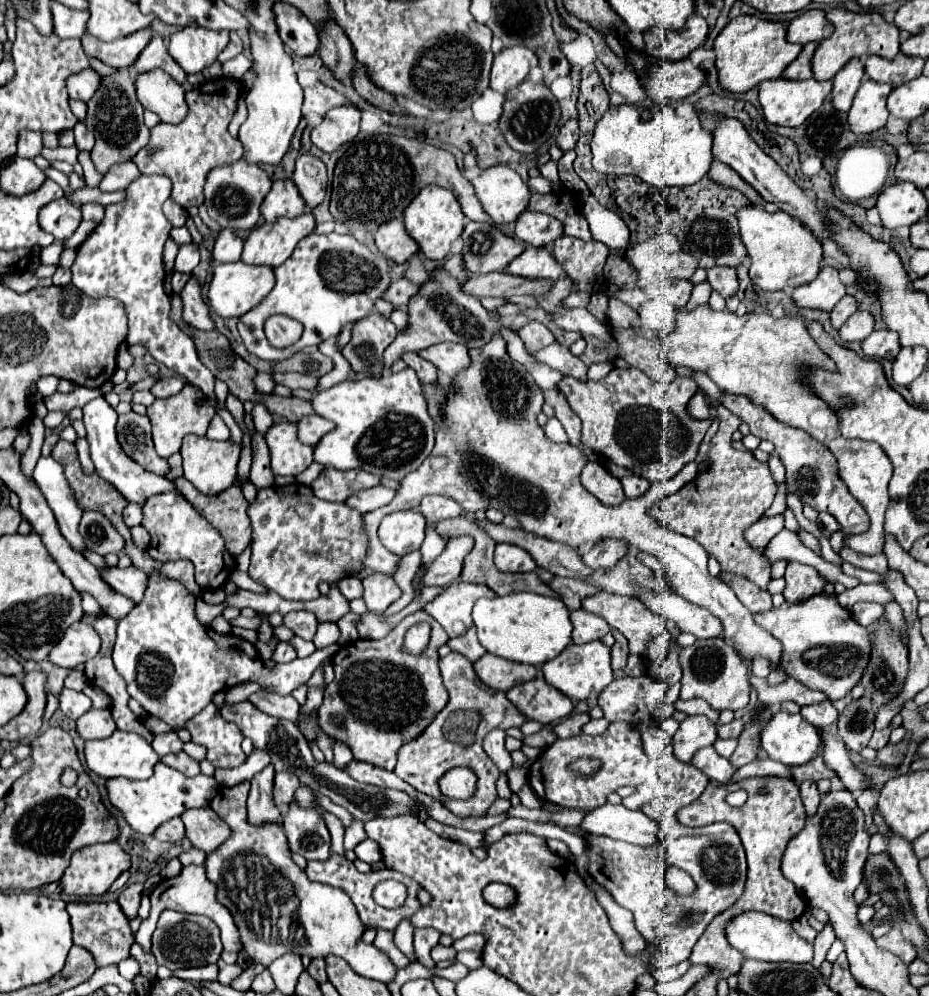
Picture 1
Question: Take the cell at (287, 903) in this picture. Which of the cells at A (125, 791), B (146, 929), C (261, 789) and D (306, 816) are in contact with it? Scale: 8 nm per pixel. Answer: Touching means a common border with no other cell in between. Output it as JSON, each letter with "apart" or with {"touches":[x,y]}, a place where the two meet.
{"A":{"touches":[213,796]},"B":{"touches":[224,906]},"C":{"touches":[245,812]},"D":{"touches":[286,838]}}

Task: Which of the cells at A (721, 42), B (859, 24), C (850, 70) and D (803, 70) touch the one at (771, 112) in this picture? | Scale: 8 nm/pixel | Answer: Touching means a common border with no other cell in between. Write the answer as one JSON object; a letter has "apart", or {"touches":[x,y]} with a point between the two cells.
{"A":{"touches":[768,80]},"B":{"touches":[821,80]},"C":{"touches":[831,89]},"D":{"touches":[796,80]}}

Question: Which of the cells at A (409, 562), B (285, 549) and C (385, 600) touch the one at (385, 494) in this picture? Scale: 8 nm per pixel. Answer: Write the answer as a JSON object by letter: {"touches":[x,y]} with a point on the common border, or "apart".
{"A":"apart","B":{"touches":[353,508]},"C":"apart"}

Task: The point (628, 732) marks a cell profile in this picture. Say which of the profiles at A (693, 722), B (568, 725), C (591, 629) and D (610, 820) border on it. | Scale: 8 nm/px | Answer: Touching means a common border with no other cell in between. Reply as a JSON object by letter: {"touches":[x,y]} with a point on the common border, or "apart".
{"A":"apart","B":{"touches":[570,737]},"C":"apart","D":{"touches":[600,805]}}

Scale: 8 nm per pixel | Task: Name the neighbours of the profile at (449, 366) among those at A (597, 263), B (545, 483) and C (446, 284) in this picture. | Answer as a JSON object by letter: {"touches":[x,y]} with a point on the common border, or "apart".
{"A":"apart","B":{"touches":[464,368]},"C":{"touches":[444,342]}}

